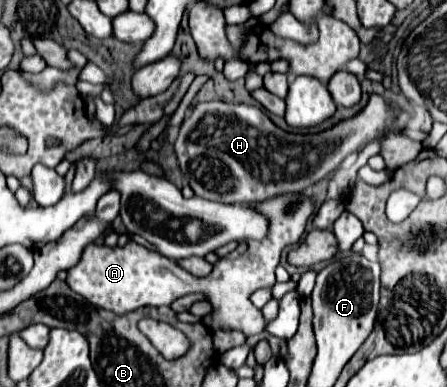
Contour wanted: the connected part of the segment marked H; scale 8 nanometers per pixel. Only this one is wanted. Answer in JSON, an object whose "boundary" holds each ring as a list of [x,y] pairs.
{"boundary":[[[372,94],[368,106],[356,118],[340,122],[328,132],[290,134],[274,126],[258,106],[218,100],[202,102],[184,118],[174,142],[174,152],[182,174],[188,174],[190,188],[198,198],[226,204],[262,202],[276,194],[302,192],[330,176],[348,154],[366,142],[366,138],[382,136],[380,130],[384,130],[388,116],[394,116],[394,108],[388,106],[382,96]]]}

